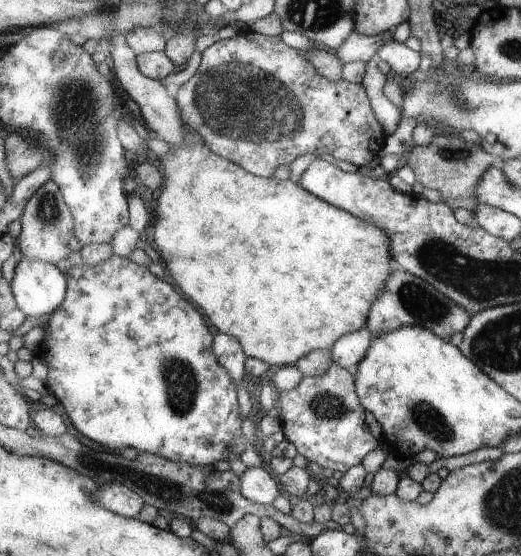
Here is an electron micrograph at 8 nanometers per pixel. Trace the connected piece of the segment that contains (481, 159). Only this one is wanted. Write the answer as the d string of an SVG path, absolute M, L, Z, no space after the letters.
M437 130L432 138L431 145L418 146L404 153L405 163L414 171L416 180L424 188L440 190L447 203L452 209L465 208L470 213L477 210L479 199L476 197L475 189L483 179L483 175L493 167L501 168L505 160L488 153L482 144L473 144L464 141L456 133Z

